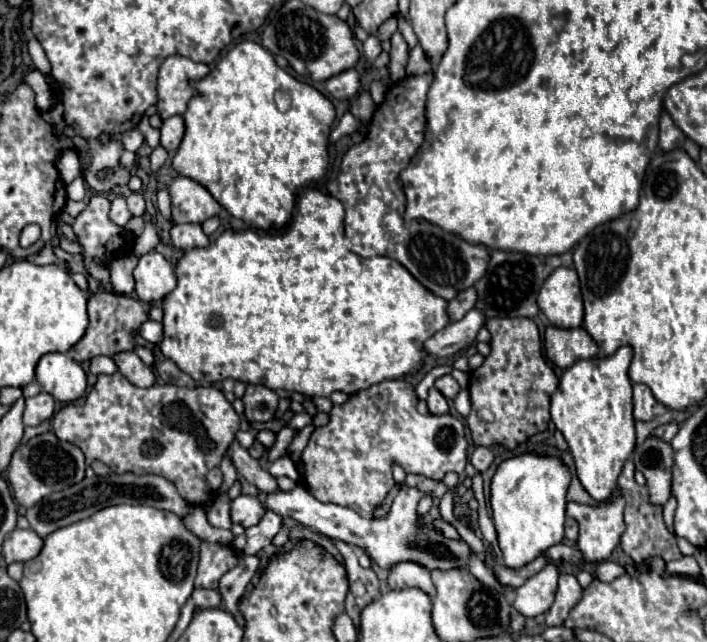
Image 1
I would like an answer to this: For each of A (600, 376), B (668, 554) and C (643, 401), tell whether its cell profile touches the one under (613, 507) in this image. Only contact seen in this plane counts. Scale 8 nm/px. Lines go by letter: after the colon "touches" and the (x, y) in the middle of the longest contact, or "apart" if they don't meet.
A: touches (608, 498)
B: touches (623, 517)
C: apart

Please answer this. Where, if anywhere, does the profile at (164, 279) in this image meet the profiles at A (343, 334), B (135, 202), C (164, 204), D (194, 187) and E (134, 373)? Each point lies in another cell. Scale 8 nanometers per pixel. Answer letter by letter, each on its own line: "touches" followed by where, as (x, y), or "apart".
A: touches (174, 288)
B: apart
C: apart
D: apart
E: apart

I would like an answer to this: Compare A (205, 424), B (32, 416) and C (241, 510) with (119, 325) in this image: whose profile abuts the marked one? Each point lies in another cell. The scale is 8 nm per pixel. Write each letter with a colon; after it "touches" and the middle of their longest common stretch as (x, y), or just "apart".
A: apart
B: apart
C: apart

